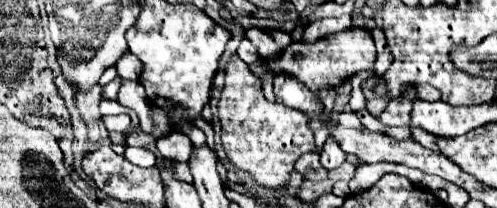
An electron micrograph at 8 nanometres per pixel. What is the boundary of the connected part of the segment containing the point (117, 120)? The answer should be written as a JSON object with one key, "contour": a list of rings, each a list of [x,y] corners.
{"contour":[[[104,117],[104,123],[106,123],[106,129],[108,131],[126,131],[130,127],[130,117]]]}

